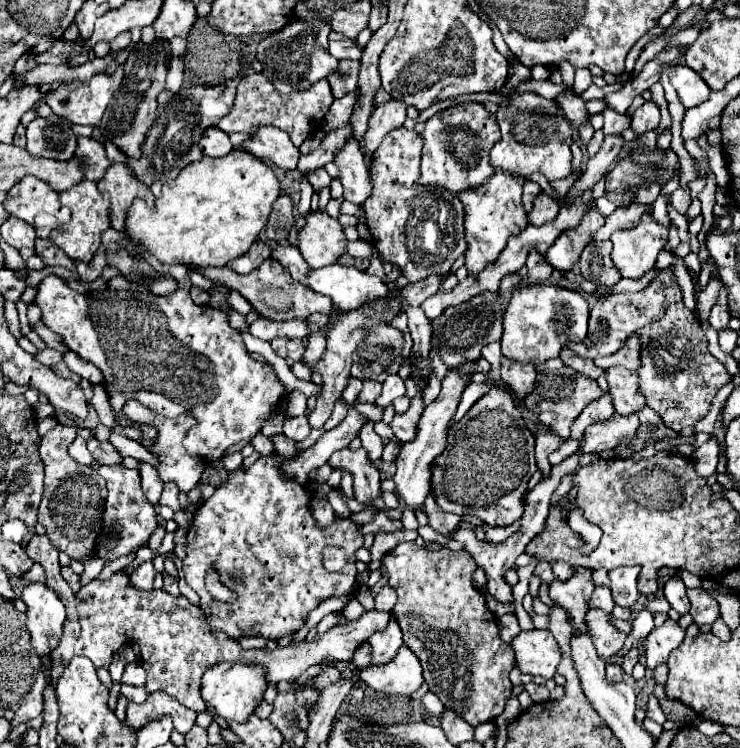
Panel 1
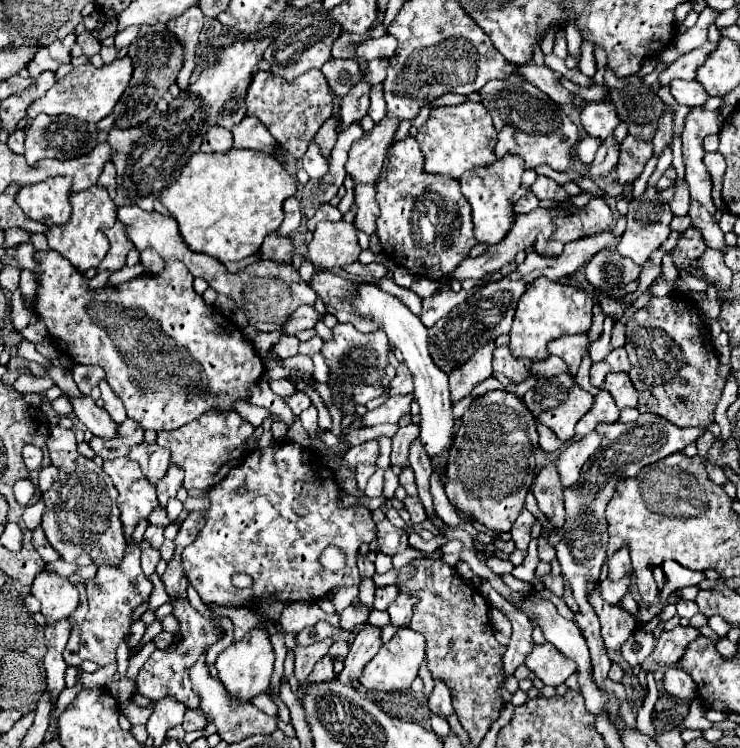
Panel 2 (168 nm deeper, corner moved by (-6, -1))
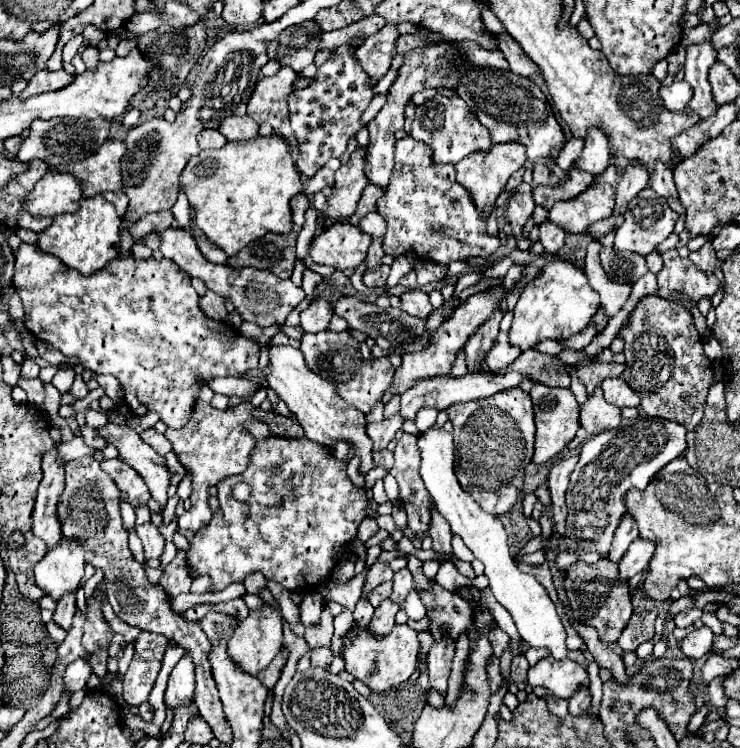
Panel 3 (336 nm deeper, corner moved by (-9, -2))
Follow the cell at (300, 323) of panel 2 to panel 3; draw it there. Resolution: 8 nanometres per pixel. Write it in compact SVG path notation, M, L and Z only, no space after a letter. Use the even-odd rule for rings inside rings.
M318 284L314 288L316 298L310 302L310 306L300 314L300 326L304 332L322 332L328 328L328 322L332 318L332 286L330 284Z

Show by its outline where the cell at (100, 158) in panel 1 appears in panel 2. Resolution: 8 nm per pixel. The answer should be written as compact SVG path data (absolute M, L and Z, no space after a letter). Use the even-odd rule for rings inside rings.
M107 163L103 167L103 173L99 175L99 181L97 181L101 187L105 187L109 191L109 195L113 197L115 195L115 167L111 163Z

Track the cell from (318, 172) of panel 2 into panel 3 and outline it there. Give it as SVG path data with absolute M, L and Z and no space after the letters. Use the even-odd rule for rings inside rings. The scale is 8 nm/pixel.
M354 42L338 46L334 56L318 68L314 82L302 90L294 90L292 96L288 96L288 118L300 146L296 168L306 178L312 178L330 158L340 156L344 152L342 148L348 146L348 140L364 128L360 116L374 98L372 88L376 82L360 68L354 56L356 48L358 44Z

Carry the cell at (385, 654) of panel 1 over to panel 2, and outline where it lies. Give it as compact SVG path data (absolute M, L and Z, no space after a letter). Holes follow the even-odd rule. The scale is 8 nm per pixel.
M399 593L399 597L387 609L387 613L391 617L391 625L395 625L395 627L409 627L409 619L413 615L413 605L415 603L417 603L417 597Z

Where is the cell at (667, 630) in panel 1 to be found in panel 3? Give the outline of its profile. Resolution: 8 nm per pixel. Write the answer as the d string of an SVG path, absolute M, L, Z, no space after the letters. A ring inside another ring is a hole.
M702 626L700 630L694 630L692 634L688 634L688 638L684 638L684 640L680 642L682 654L684 654L686 658L692 658L692 660L702 658L702 656L712 648L712 638L714 638L714 634L712 634L712 630L706 628L706 626Z

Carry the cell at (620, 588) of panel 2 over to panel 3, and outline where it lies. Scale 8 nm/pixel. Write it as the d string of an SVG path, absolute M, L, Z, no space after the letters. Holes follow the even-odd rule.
M636 538L628 552L624 554L624 558L620 560L620 580L628 580L632 578L634 574L642 572L648 568L648 562L654 554L654 548L656 544L652 544L652 540L642 540L642 538Z

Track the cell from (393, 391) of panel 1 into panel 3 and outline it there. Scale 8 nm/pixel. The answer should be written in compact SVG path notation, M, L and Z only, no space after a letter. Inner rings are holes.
M496 286L492 290L486 290L486 292L480 292L480 294L474 294L470 296L464 304L460 304L450 320L446 320L442 326L438 326L438 330L434 332L434 338L432 338L432 344L424 350L424 352L416 352L416 354L404 354L402 356L402 366L396 370L394 374L394 382L390 386L390 390L382 396L382 402L386 404L394 394L402 394L406 392L418 378L434 378L434 376L444 376L452 370L454 366L454 360L460 352L460 348L466 344L468 336L474 332L474 328L480 326L480 322L484 322L486 318L492 316L492 312L500 306L500 298L504 294L504 288L502 286Z

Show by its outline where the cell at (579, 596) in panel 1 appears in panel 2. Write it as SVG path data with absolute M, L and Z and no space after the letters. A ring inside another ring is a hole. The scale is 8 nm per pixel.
M643 413L639 415L637 421L633 423L611 423L597 427L599 433L603 433L603 443L601 447L589 457L589 463L581 469L581 479L565 491L565 511L567 511L567 521L563 525L565 535L561 543L555 547L557 551L557 561L561 563L561 577L567 587L571 587L573 597L579 605L579 611L575 613L575 621L581 627L589 649L591 649L591 659L593 659L593 669L595 669L595 679L599 683L613 691L619 701L621 701L621 717L627 725L635 727L635 715L631 711L631 705L627 703L625 687L623 683L611 683L607 673L611 669L611 659L607 655L607 647L601 639L601 623L597 619L597 613L593 611L589 603L589 591L595 591L599 585L599 571L601 565L605 563L605 551L607 551L607 521L605 521L605 507L607 501L611 499L615 491L615 483L625 477L635 477L641 467L651 465L671 453L683 451L689 443L695 443L699 435L703 435L703 429L689 427L681 429L667 419L661 419L653 413Z

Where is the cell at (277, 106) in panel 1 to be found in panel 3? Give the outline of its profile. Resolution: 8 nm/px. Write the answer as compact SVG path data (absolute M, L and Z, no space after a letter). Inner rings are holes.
M280 68L272 78L262 78L256 84L252 98L248 100L248 116L258 124L268 122L274 128L274 134L284 138L292 148L298 148L296 138L288 124L288 94L294 90L292 82L296 80L292 68Z

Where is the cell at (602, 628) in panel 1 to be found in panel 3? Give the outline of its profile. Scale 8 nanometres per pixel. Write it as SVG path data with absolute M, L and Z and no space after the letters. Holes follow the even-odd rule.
M600 560L596 564L574 562L566 570L564 588L566 588L568 602L572 606L572 612L576 606L576 618L588 626L594 626L602 642L616 642L620 632L624 630L624 624L628 624L632 616L628 582L618 578L618 564L612 564L610 560Z

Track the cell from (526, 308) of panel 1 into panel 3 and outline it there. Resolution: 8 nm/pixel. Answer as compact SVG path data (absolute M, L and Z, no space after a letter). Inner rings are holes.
M548 262L542 272L524 288L510 326L510 342L520 350L528 350L540 340L564 340L582 332L590 318L598 312L598 294L588 284L586 274L572 262Z

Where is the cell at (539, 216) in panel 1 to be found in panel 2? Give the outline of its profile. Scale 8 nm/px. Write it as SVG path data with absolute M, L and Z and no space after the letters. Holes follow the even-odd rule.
M539 175L537 181L531 185L531 191L533 191L541 201L553 201L557 189L559 189L559 185L557 185L553 179L545 177L545 175Z

